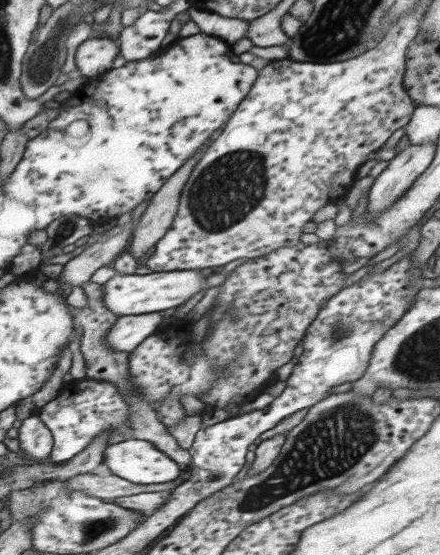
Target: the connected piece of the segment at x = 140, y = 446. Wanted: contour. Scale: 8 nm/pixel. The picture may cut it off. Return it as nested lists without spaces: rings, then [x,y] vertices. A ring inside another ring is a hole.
[[[131,436],[122,443],[110,445],[103,462],[114,475],[139,484],[166,483],[182,472],[178,463],[152,443]]]

